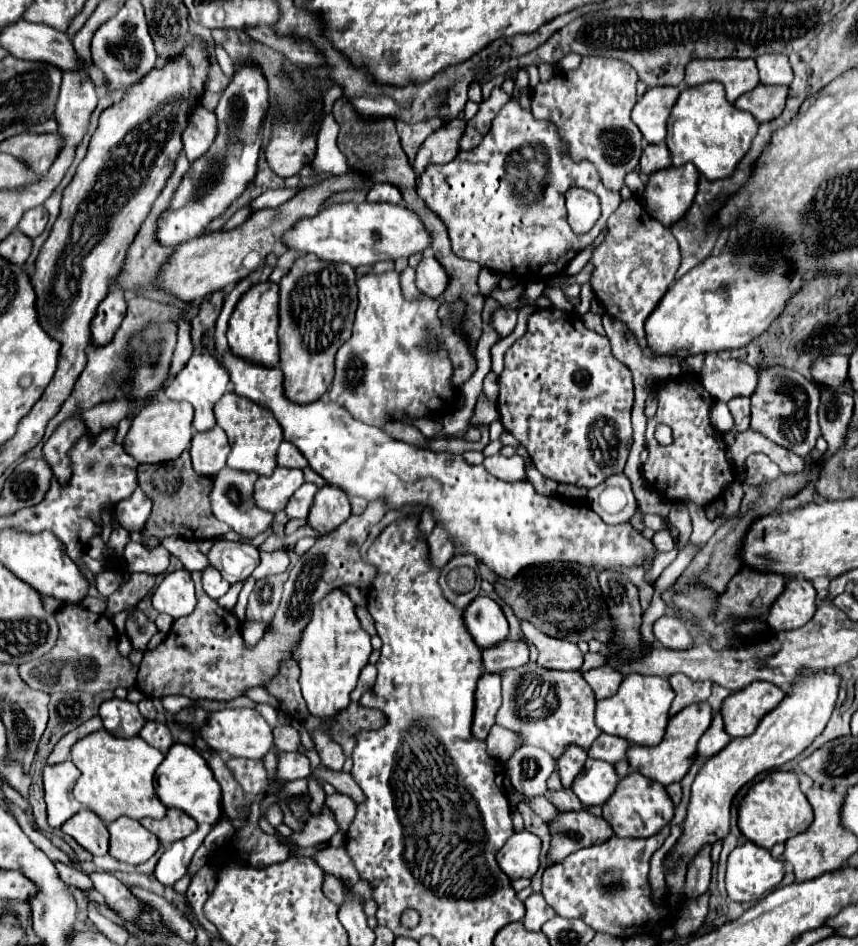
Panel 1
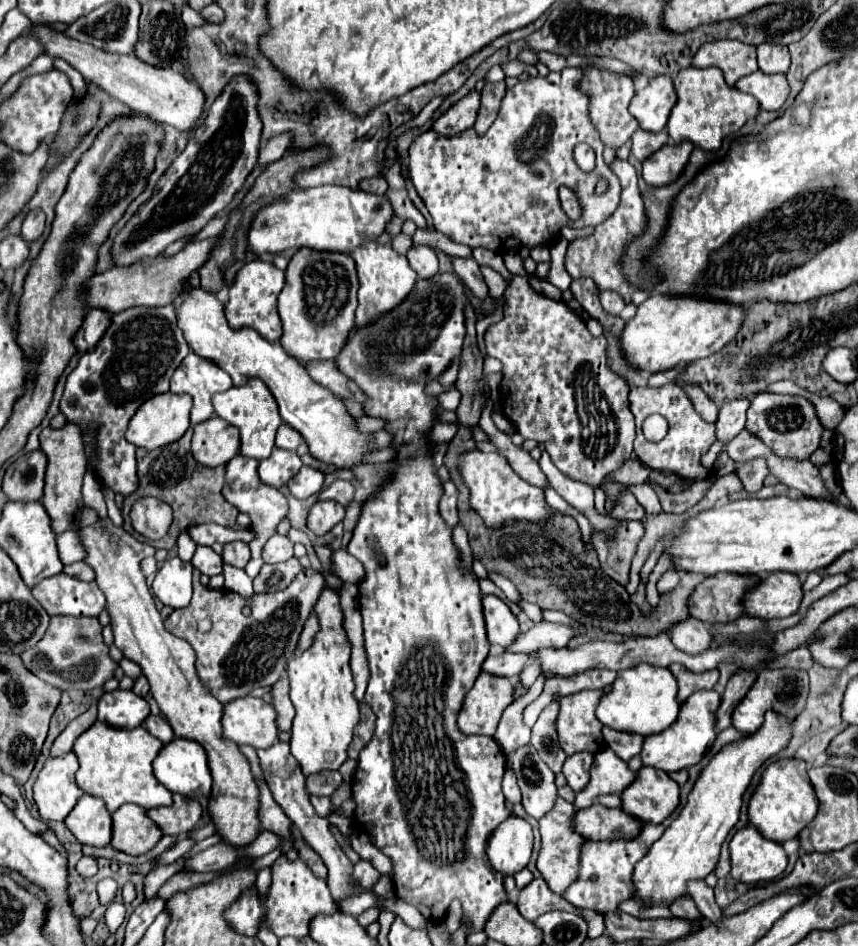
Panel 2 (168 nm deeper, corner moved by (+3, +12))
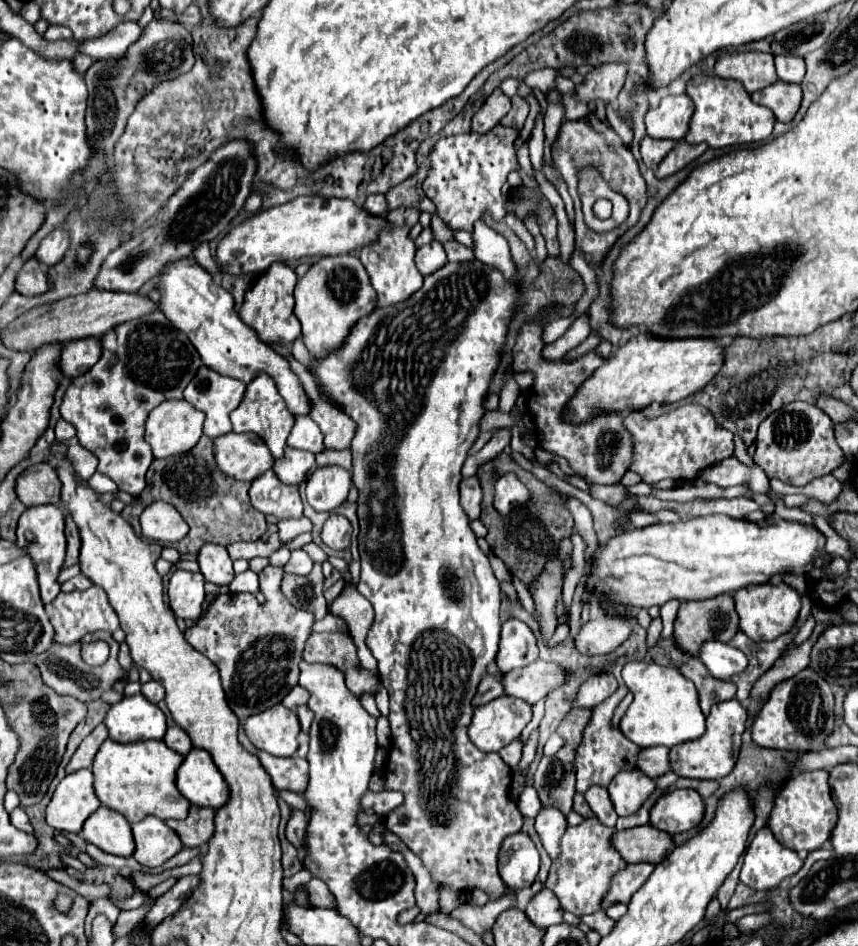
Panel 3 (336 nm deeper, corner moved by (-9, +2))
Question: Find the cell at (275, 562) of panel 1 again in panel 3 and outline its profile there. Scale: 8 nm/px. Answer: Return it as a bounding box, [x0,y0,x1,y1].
[284,549,314,575]

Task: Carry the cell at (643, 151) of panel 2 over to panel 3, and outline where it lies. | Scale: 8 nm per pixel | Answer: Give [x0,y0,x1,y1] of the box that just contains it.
[640,137,676,171]

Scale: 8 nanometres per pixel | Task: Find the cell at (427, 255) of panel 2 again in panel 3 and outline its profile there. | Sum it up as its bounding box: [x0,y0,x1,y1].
[416,243,448,275]

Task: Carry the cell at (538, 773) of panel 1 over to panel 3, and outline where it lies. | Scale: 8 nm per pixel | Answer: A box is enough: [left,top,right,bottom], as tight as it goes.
[536,807,566,859]

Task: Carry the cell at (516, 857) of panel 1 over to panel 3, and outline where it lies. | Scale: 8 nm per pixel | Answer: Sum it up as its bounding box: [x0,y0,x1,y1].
[498,831,540,891]

